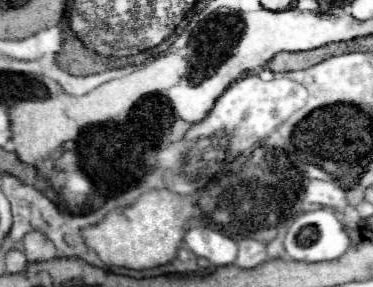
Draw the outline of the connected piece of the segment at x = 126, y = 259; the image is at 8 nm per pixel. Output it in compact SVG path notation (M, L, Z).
M150 190L146 194L142 194L138 198L138 202L130 208L118 208L112 210L104 216L102 222L98 222L96 226L88 226L82 230L84 240L88 244L88 248L92 248L98 258L106 264L106 266L120 266L120 268L132 268L132 270L148 270L148 268L156 268L162 264L168 264L176 258L178 248L182 246L182 236L186 234L186 220L198 220L200 216L190 214L190 196L180 196L176 192L170 190Z

